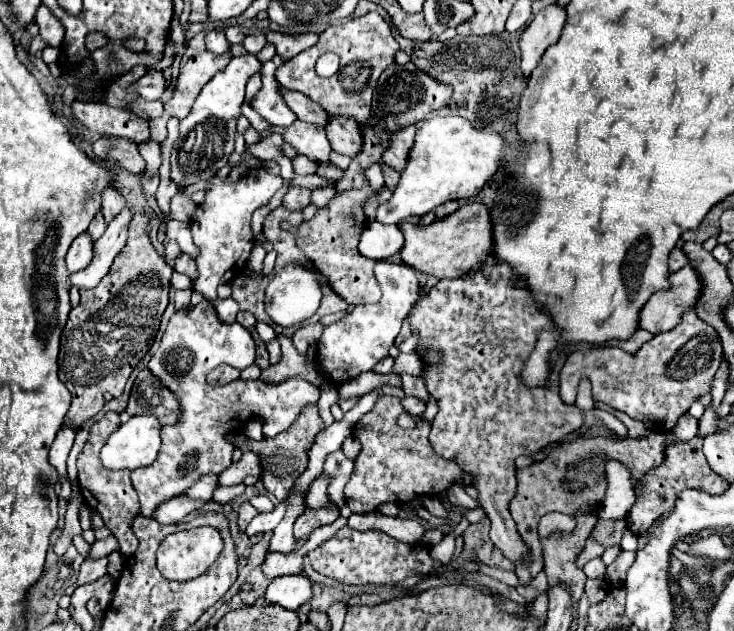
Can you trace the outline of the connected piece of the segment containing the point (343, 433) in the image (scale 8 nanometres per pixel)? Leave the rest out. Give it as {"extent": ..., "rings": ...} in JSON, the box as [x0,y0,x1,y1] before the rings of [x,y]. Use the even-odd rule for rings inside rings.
{"extent":[289,392,381,496],"rings":[[[369,392],[369,394],[361,396],[359,402],[357,402],[357,406],[355,406],[353,410],[345,413],[340,422],[335,421],[329,428],[325,428],[325,430],[321,430],[321,432],[317,434],[315,444],[313,444],[313,448],[309,450],[309,466],[307,466],[307,470],[295,480],[295,486],[291,488],[289,496],[293,496],[293,492],[299,492],[299,490],[305,492],[305,494],[309,492],[313,480],[317,480],[317,478],[321,476],[321,472],[323,472],[325,456],[341,448],[343,440],[345,440],[349,434],[352,434],[355,422],[357,422],[365,412],[369,412],[369,410],[373,408],[373,404],[377,402],[379,396],[381,396],[379,392]]]}

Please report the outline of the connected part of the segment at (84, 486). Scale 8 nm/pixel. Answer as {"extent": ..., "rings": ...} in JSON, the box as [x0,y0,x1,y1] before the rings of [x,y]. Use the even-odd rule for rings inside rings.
{"extent":[77,412,139,557],"rings":[[[105,412],[93,426],[91,426],[91,436],[87,444],[83,446],[79,458],[77,458],[77,468],[79,468],[79,490],[83,494],[85,504],[99,512],[105,526],[109,528],[119,543],[120,552],[126,557],[132,556],[138,548],[139,541],[132,531],[132,521],[139,513],[139,498],[137,492],[131,484],[131,474],[125,472],[109,472],[99,464],[99,450],[107,436],[119,428],[121,420],[117,412]]]}

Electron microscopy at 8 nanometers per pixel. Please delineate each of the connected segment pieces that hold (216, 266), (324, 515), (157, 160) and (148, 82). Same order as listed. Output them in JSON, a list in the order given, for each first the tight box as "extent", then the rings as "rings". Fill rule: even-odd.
[{"extent":[191,170,283,300],"rings":[[[249,170],[237,182],[223,182],[221,178],[213,178],[213,186],[207,190],[205,202],[197,206],[195,214],[191,216],[193,242],[201,250],[195,260],[197,280],[193,290],[201,292],[209,300],[215,300],[219,284],[231,282],[245,272],[245,264],[253,248],[253,234],[249,226],[251,214],[259,206],[267,204],[279,188],[283,188],[283,178],[271,174],[269,170]]]},{"extent":[293,504,339,540],"rings":[[[329,504],[327,508],[321,508],[321,510],[307,510],[303,512],[297,520],[295,520],[295,526],[293,526],[293,532],[295,532],[295,540],[301,540],[301,538],[307,538],[317,526],[323,526],[323,524],[331,524],[339,518],[339,508],[335,504]]]},{"extent":[139,142,161,178],"rings":[[[143,142],[139,144],[139,152],[145,160],[145,178],[151,178],[155,172],[159,172],[159,166],[161,166],[161,144],[157,142]]]},{"extent":[133,70,167,100],"rings":[[[151,70],[147,72],[135,86],[133,86],[145,100],[161,100],[163,92],[167,90],[167,78],[163,72]]]}]

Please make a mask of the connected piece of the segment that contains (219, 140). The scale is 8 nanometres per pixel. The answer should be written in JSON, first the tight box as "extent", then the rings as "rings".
{"extent":[171,54,263,184],"rings":[[[255,54],[235,56],[225,70],[215,74],[197,96],[187,118],[181,120],[181,136],[173,144],[171,152],[171,178],[175,184],[195,184],[199,180],[209,180],[215,170],[227,164],[229,154],[233,152],[237,118],[241,116],[241,106],[245,102],[247,80],[259,72],[263,62]]]}

